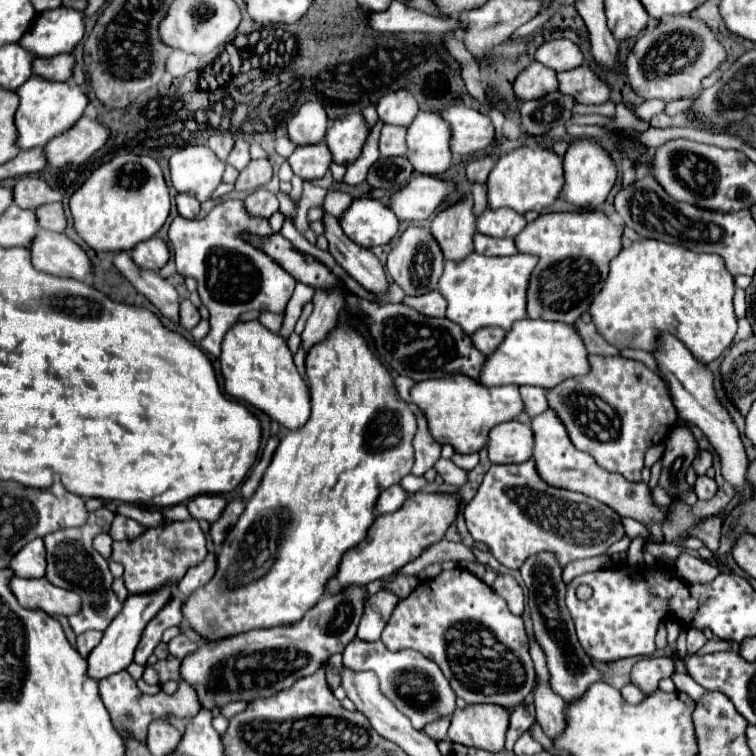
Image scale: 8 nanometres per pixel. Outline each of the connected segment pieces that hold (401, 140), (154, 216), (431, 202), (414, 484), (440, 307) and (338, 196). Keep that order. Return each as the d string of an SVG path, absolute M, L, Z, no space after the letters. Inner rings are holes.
M385 125L379 139L379 151L385 157L397 157L407 153L407 129L399 125Z
M115 155L111 161L99 165L89 175L89 179L71 195L69 207L73 225L89 247L97 251L131 251L137 243L153 237L163 227L169 215L171 199L163 171L155 159L141 155Z
M415 175L409 185L395 191L389 209L399 221L425 221L447 199L453 185L435 175Z
M407 475L407 477L403 477L403 483L399 483L399 485L403 485L403 489L407 489L407 493L417 493L417 491L423 489L425 485L429 485L429 481L427 481L425 477Z
M437 291L419 297L405 297L403 305L419 311L425 317L445 317L445 309L447 309L447 301Z
M329 189L325 195L325 201L323 201L323 209L335 217L341 217L341 213L351 205L351 201L353 199L349 193L343 193L339 189Z

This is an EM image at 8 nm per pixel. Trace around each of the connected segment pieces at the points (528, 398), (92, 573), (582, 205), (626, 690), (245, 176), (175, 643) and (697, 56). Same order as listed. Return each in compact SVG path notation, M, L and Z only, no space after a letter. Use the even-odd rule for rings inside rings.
M523 385L519 387L521 391L521 399L525 403L525 413L529 417L537 417L539 413L543 413L549 403L547 403L547 389L541 389L541 387L529 387L529 385Z
M97 509L97 511L89 513L89 519L85 525L75 527L75 529L61 529L61 531L49 533L43 539L45 547L47 547L47 573L45 573L45 577L57 587L73 587L83 597L81 613L69 617L69 625L77 635L85 633L89 629L105 631L109 627L109 623L121 611L121 603L117 601L115 593L111 591L113 577L109 571L109 563L91 547L95 535L109 531L113 517L115 515L109 509Z
M577 139L569 145L563 157L563 169L565 169L565 185L563 185L561 197L579 209L597 209L607 199L617 179L613 159L589 139Z
M625 685L625 687L621 689L621 695L623 695L623 699L625 699L627 703L631 703L631 705L639 703L641 699L645 699L645 695L639 693L639 689L635 689L633 685Z
M253 159L237 177L235 189L237 191L255 191L269 183L273 177L273 167L267 159Z
M177 635L177 637L173 637L169 641L169 653L173 657L177 657L177 659L183 659L187 653L191 653L195 649L197 649L197 643L191 641L191 639L187 639L185 635Z
M673 17L669 21L661 21L637 39L625 61L625 73L633 91L641 99L673 101L689 97L701 89L701 79L711 75L725 61L725 57L725 49L703 21L693 17Z

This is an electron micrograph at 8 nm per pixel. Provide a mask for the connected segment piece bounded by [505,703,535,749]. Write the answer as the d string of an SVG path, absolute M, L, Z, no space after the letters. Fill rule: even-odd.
M521 703L513 707L511 719L509 719L509 729L507 729L507 749L513 749L519 733L527 731L535 723L535 705L533 703Z

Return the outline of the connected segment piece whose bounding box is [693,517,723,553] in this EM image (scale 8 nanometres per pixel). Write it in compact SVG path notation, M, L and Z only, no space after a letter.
M717 517L717 519L707 519L705 523L701 523L695 531L693 531L693 537L701 539L713 553L717 553L719 549L719 539L721 539L721 521L723 517Z

